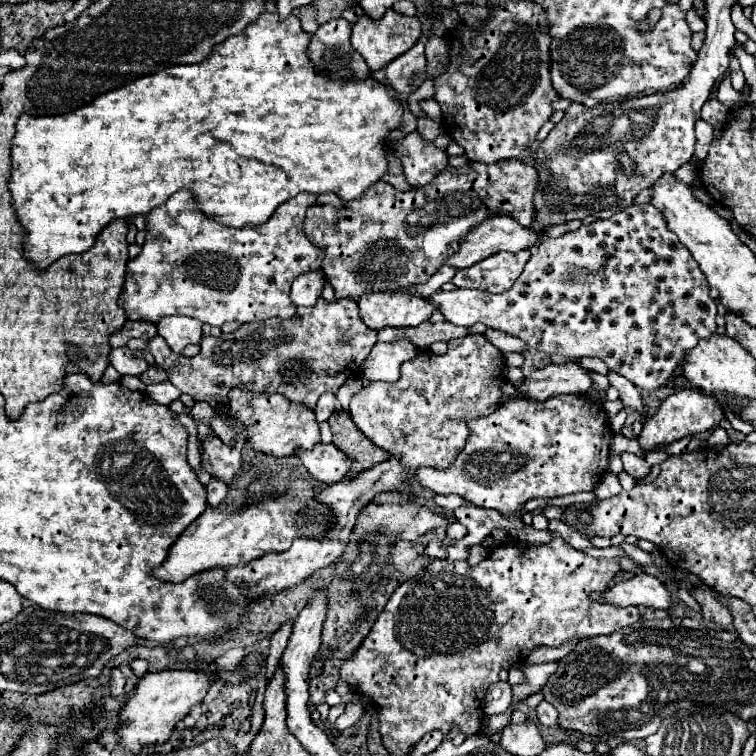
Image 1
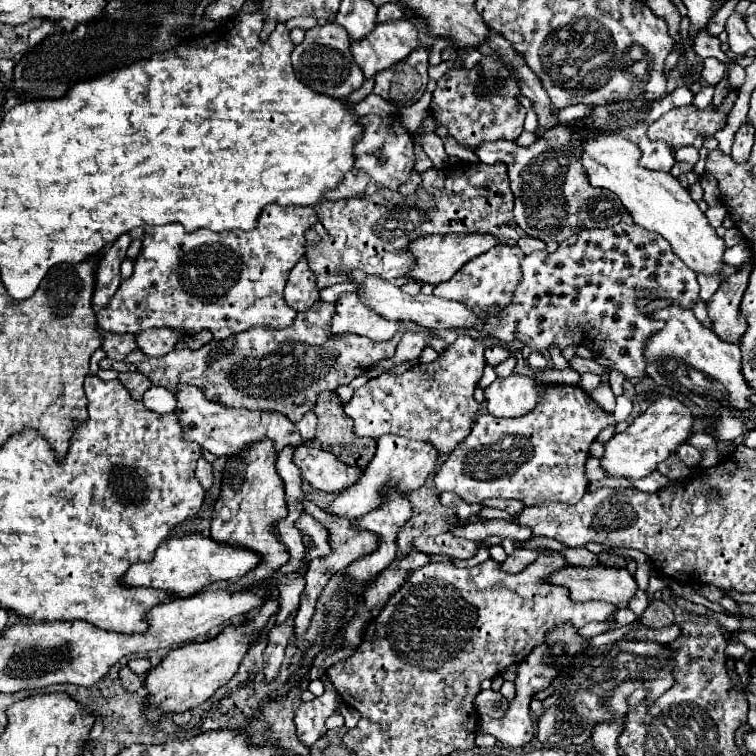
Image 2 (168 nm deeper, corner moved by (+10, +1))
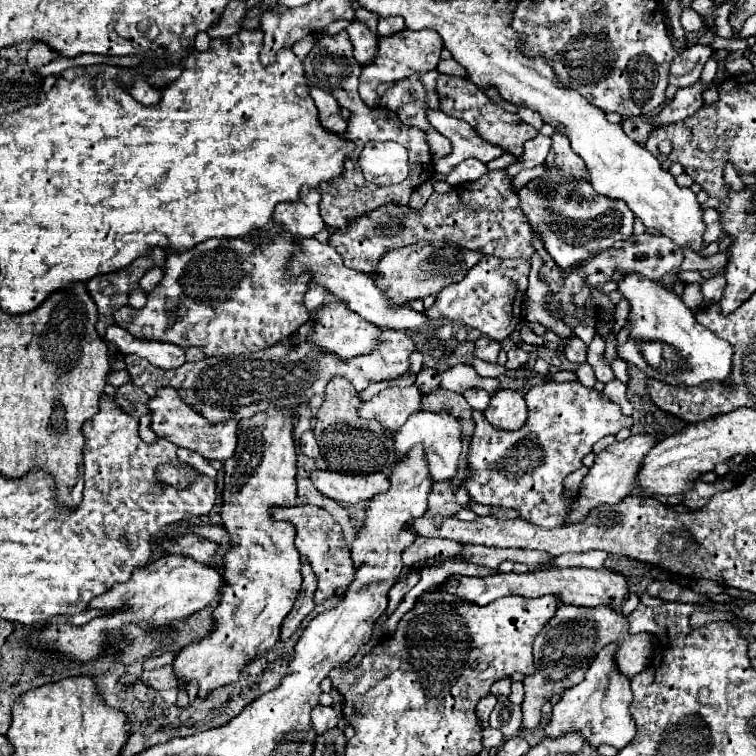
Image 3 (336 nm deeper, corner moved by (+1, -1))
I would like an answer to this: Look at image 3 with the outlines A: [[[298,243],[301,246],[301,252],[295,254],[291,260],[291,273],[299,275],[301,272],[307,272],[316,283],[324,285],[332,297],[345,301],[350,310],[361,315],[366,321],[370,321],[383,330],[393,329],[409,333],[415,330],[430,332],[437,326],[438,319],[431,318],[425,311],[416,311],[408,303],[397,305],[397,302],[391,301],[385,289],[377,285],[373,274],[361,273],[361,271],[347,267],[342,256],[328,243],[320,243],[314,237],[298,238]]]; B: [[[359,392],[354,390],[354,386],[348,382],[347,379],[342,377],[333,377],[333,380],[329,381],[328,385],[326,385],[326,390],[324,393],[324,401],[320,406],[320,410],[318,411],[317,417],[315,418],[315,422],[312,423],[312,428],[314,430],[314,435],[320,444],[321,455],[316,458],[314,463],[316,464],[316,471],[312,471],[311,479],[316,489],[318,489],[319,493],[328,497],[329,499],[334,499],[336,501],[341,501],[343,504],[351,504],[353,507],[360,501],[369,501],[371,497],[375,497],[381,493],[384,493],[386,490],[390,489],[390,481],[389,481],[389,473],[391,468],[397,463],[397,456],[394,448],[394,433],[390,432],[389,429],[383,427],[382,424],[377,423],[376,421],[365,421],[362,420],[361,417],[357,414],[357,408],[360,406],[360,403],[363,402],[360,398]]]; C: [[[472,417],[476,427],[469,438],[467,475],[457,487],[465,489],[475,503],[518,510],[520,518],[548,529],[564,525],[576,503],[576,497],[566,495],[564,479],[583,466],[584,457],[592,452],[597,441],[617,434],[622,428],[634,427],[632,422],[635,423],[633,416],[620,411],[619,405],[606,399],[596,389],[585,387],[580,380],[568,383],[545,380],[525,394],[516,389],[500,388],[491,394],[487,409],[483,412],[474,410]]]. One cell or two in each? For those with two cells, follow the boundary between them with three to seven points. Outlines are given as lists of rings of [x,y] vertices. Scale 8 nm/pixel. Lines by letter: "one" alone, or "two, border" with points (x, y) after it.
A: one
B: two, border (316, 469), (330, 468), (350, 474), (363, 474), (375, 470), (387, 472)
C: two, border (524, 394), (527, 418), (519, 428), (514, 430), (498, 428), (484, 416), (483, 411)

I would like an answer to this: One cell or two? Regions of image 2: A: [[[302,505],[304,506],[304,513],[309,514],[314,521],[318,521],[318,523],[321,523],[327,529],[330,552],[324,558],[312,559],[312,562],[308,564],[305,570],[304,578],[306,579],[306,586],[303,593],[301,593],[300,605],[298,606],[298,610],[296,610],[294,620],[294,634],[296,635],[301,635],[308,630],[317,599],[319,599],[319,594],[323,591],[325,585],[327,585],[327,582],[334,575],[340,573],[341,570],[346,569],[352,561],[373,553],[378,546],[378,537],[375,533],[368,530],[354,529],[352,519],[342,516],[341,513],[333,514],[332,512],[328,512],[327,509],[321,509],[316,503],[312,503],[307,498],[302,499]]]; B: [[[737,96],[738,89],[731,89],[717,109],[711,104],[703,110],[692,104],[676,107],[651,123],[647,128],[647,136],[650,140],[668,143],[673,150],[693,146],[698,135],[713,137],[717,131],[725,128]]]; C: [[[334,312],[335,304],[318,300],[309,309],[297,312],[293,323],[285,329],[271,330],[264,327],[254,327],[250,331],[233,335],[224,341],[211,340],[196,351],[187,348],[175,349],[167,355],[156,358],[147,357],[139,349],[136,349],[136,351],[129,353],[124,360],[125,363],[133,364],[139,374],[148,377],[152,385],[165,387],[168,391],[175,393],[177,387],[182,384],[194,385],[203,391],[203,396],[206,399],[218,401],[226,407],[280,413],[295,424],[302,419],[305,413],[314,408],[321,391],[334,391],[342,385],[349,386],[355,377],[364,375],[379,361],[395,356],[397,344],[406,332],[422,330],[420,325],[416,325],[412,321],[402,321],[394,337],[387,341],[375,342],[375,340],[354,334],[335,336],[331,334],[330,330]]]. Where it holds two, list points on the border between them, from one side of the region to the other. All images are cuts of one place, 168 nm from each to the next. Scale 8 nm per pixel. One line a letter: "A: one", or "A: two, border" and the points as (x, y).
A: one
B: one
C: one

